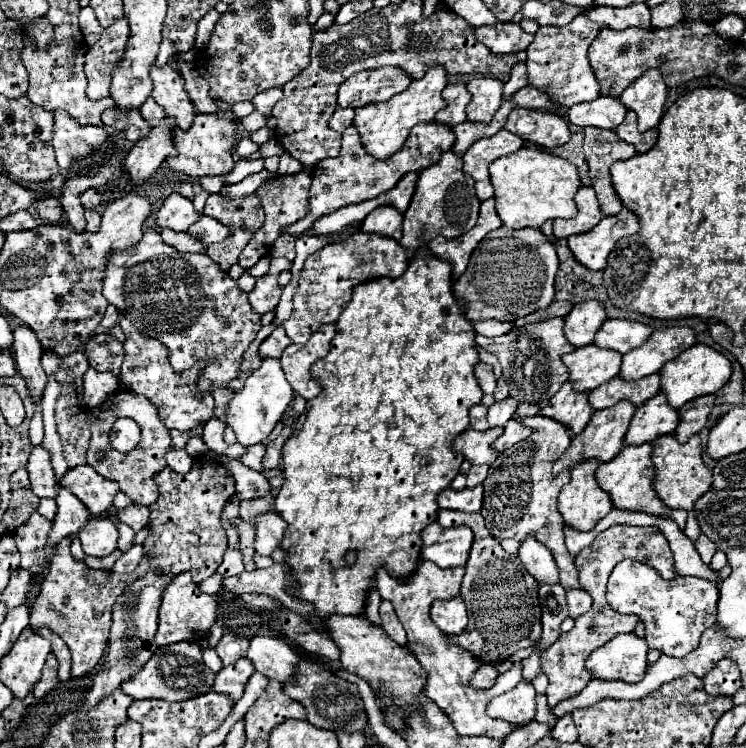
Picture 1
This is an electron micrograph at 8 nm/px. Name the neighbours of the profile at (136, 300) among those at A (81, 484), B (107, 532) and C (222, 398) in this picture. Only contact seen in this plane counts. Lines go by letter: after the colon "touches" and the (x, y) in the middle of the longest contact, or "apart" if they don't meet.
A: apart
B: apart
C: touches (218, 387)

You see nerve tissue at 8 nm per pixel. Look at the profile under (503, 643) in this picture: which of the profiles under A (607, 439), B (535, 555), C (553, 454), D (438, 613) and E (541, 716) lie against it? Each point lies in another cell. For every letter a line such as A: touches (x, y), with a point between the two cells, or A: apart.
A: apart
B: touches (527, 570)
C: touches (487, 528)
D: touches (467, 617)
E: apart

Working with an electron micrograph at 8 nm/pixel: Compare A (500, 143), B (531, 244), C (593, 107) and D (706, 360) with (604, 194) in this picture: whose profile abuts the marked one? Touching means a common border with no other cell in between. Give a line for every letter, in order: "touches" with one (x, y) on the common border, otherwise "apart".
A: apart
B: apart
C: touches (599, 127)
D: apart

